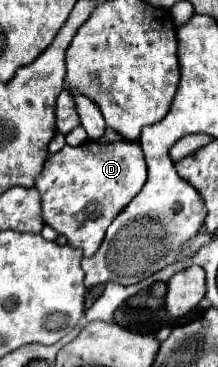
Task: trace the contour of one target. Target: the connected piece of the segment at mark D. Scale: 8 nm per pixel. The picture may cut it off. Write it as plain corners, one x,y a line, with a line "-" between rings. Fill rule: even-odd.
85,141
79,147
65,145
59,153
51,155
45,161
45,167
41,175
35,181
37,191
41,193
41,209
43,209
43,221
53,227
59,235
65,235
69,239
71,247
83,249
85,257
95,255
99,249
105,231
109,223
129,205
129,201
141,191
141,187
147,181
147,165
141,153
139,143
133,141
115,141
99,145
97,141

